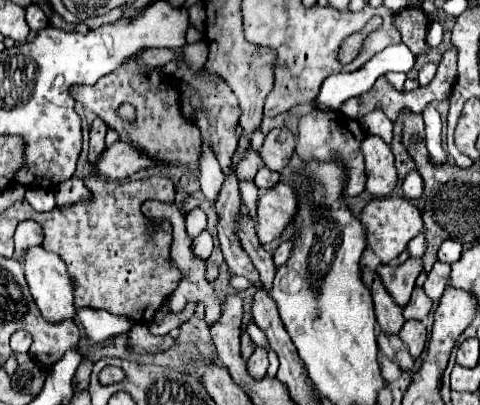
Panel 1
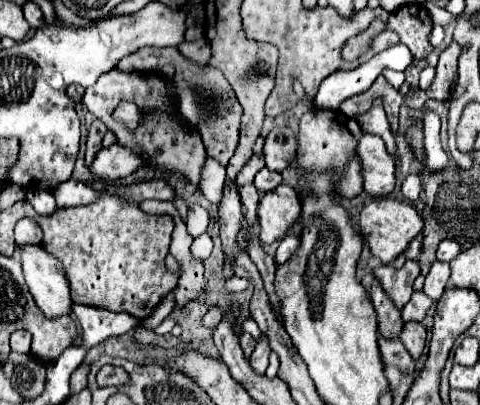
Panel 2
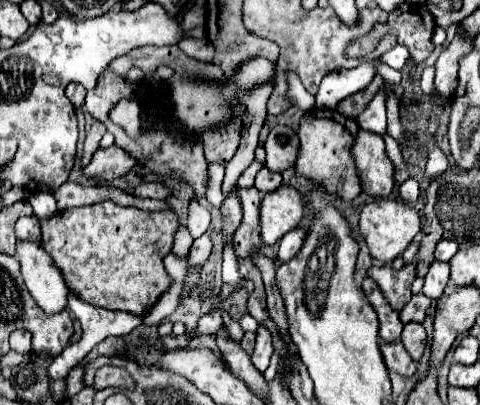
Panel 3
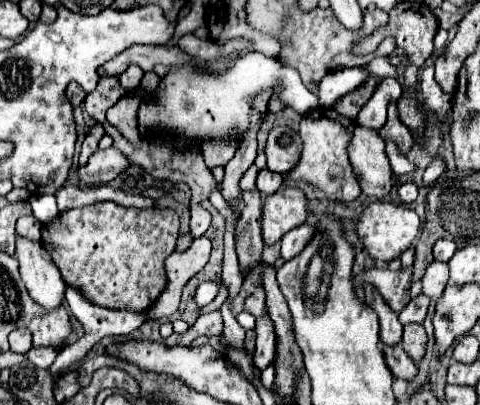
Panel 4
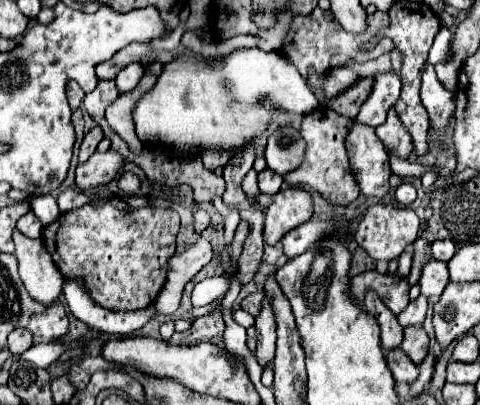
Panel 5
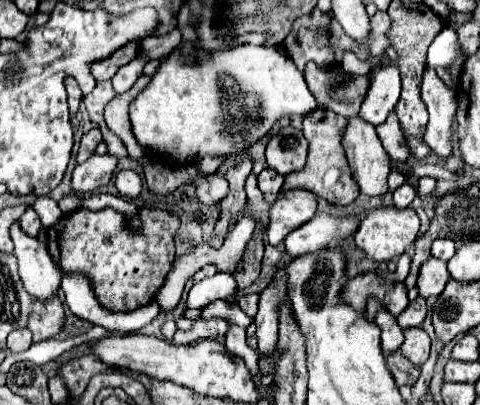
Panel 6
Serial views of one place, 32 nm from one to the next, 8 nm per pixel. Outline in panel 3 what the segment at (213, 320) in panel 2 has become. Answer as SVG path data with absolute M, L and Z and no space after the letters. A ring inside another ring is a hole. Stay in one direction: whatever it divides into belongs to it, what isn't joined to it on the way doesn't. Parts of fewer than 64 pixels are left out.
M212 310L212 312L204 314L204 316L198 320L198 326L196 326L198 332L202 332L202 334L212 334L212 336L214 336L214 332L220 330L220 328L222 328L220 310Z

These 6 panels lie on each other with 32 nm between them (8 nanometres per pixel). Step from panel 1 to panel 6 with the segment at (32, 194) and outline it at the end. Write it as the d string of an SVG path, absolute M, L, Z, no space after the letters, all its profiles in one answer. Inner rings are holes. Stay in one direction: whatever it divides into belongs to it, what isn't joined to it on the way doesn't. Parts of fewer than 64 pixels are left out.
M48 196L38 198L38 200L34 202L34 210L38 212L38 216L40 216L40 220L42 220L42 226L46 226L46 228L54 226L54 224L60 220L60 216L64 216L62 210L58 208L58 204L56 204L52 198L48 198Z

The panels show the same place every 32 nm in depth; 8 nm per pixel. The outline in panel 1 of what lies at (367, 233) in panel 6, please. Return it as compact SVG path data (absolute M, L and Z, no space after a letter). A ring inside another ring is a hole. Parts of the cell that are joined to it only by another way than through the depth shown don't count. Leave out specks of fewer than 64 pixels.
M374 198L370 204L364 206L360 222L366 226L366 240L372 252L384 262L390 264L406 250L408 242L422 232L422 214L412 202L404 198Z

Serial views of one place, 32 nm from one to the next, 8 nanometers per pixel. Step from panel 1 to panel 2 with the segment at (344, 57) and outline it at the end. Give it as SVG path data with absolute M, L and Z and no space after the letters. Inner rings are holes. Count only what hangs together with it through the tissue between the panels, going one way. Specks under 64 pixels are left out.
M375 19L364 32L350 38L342 49L342 58L352 61L365 54L370 47L372 38L383 31L381 30L383 26L385 23L380 19Z

